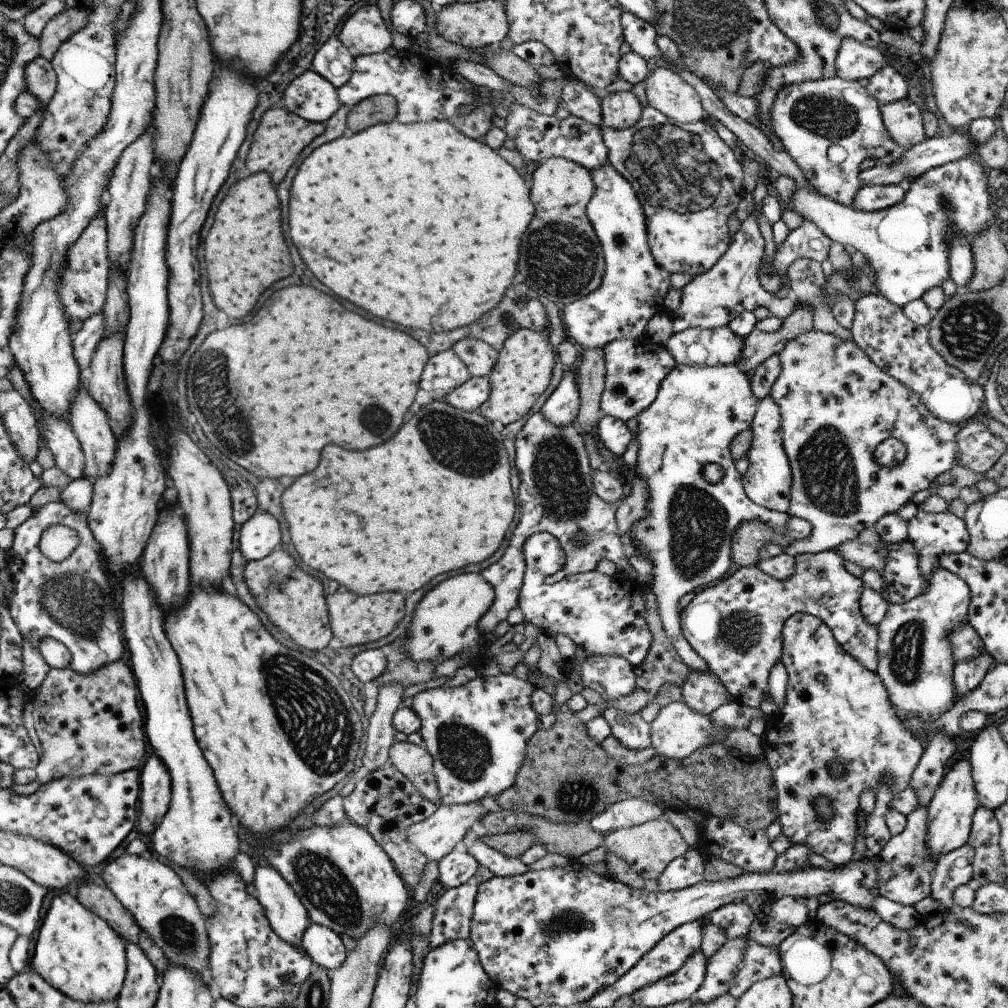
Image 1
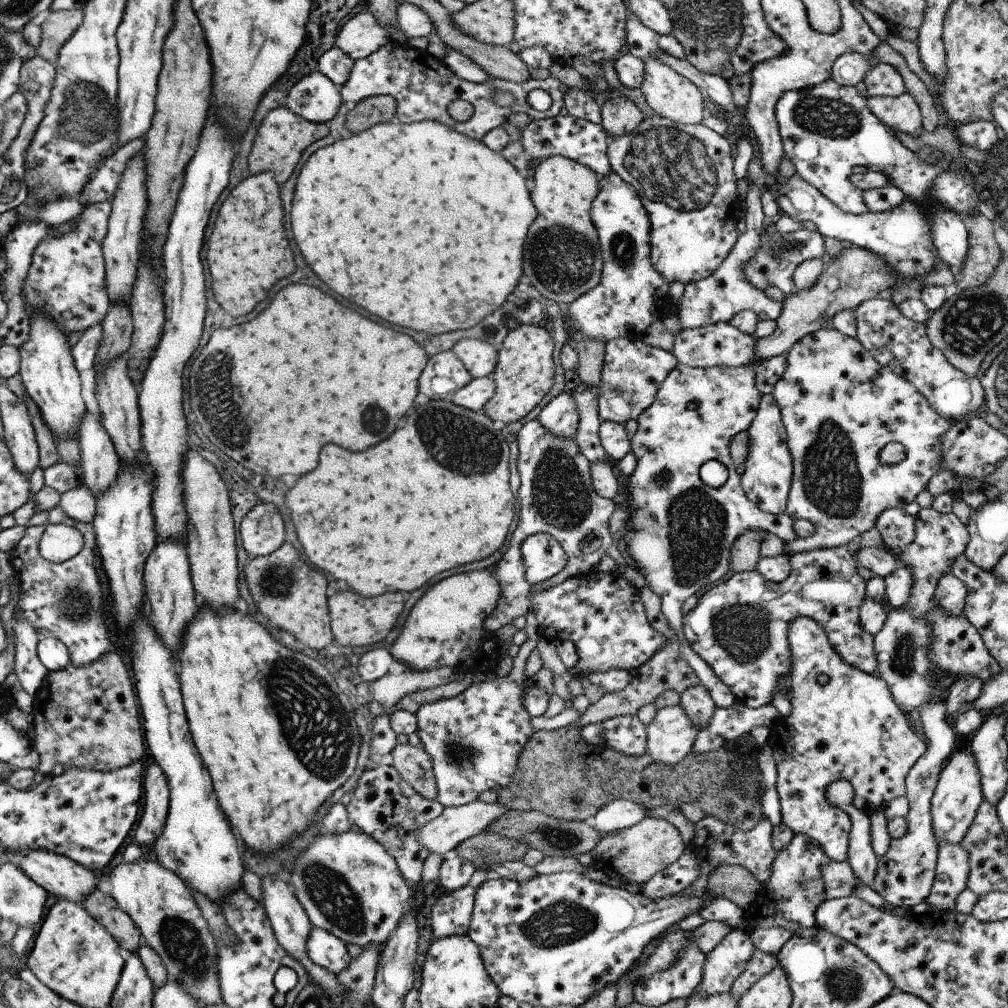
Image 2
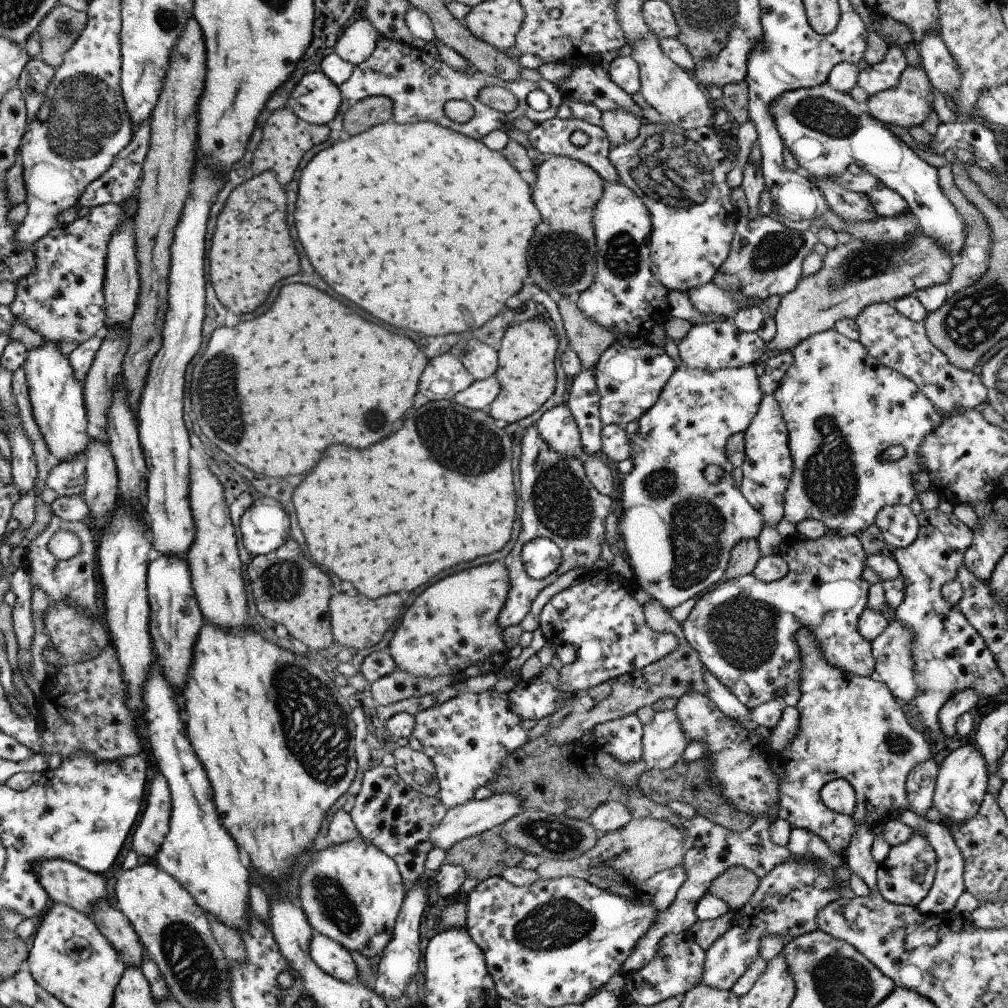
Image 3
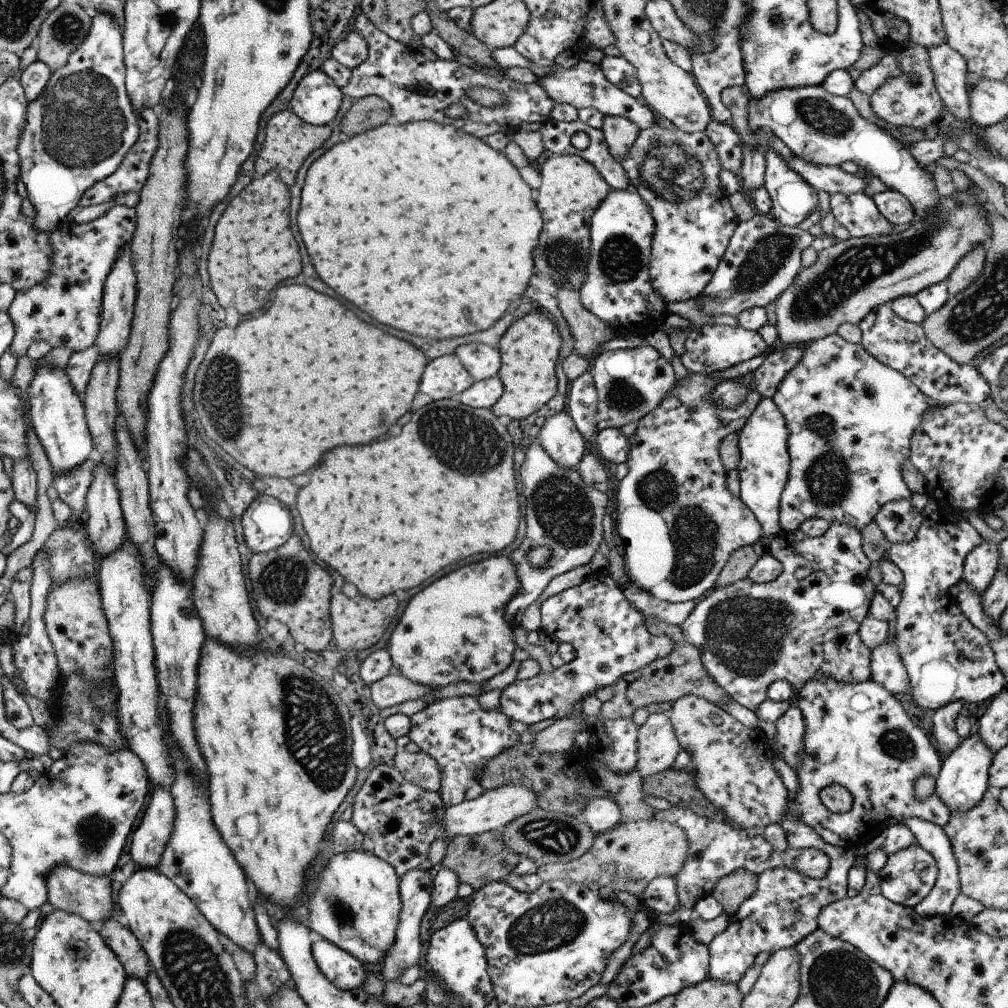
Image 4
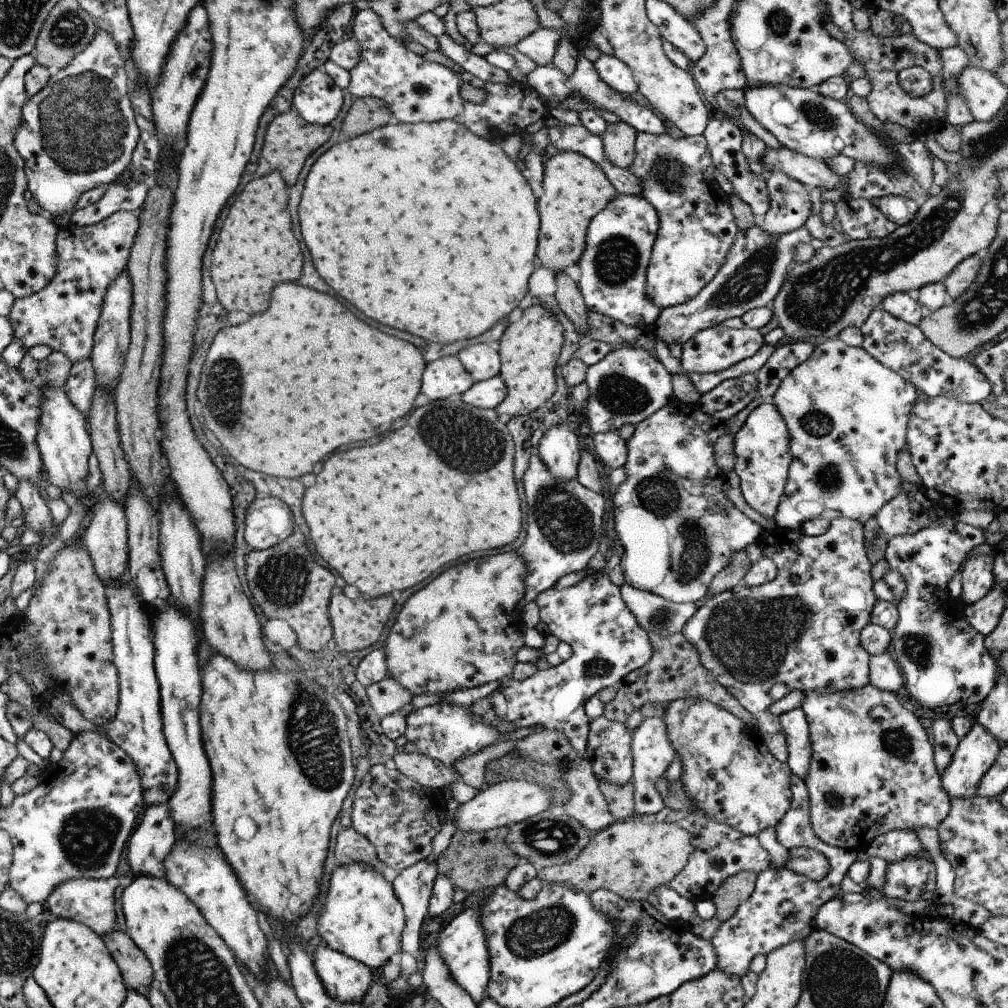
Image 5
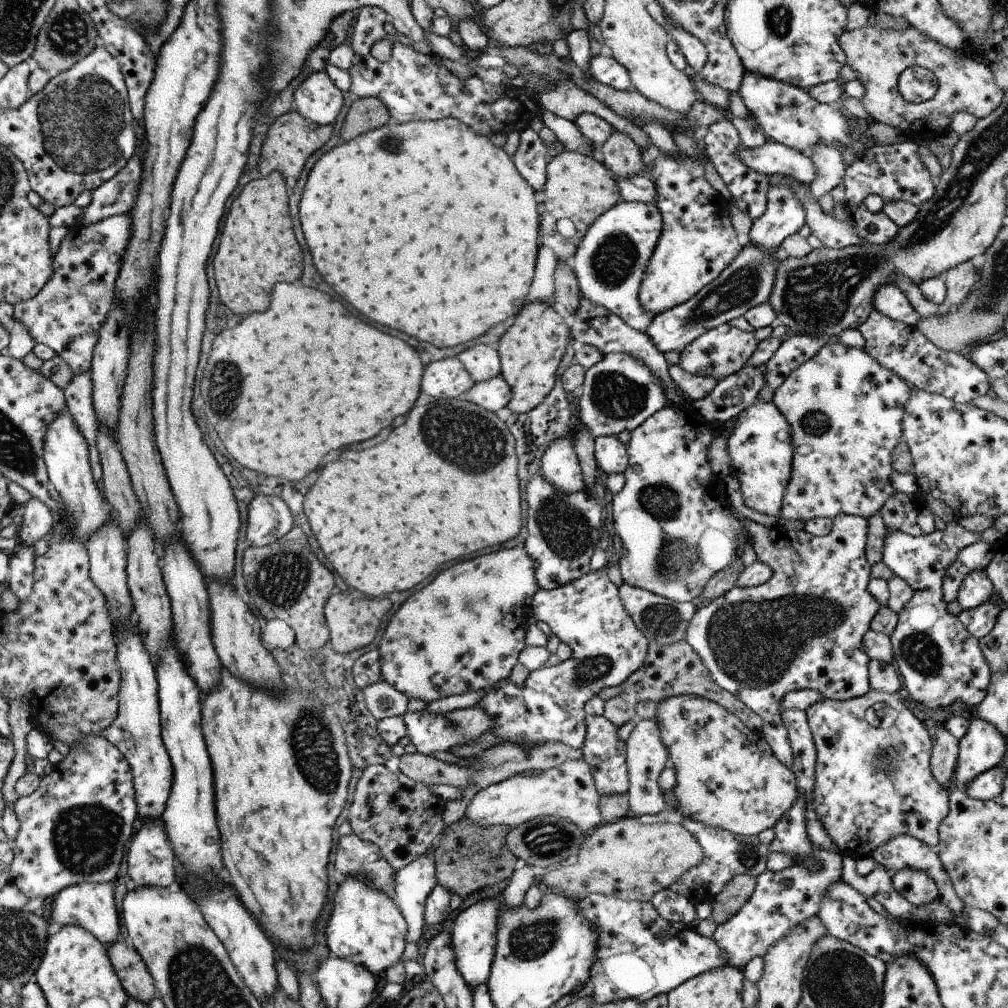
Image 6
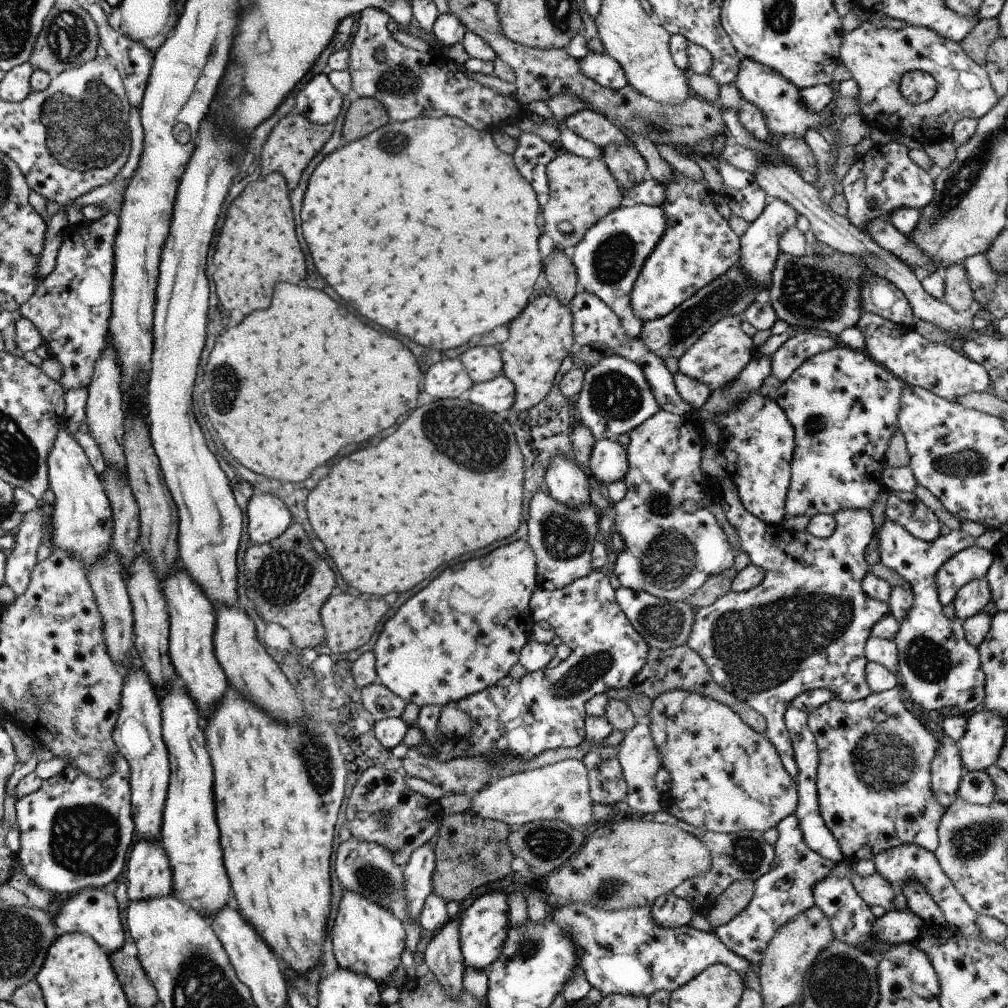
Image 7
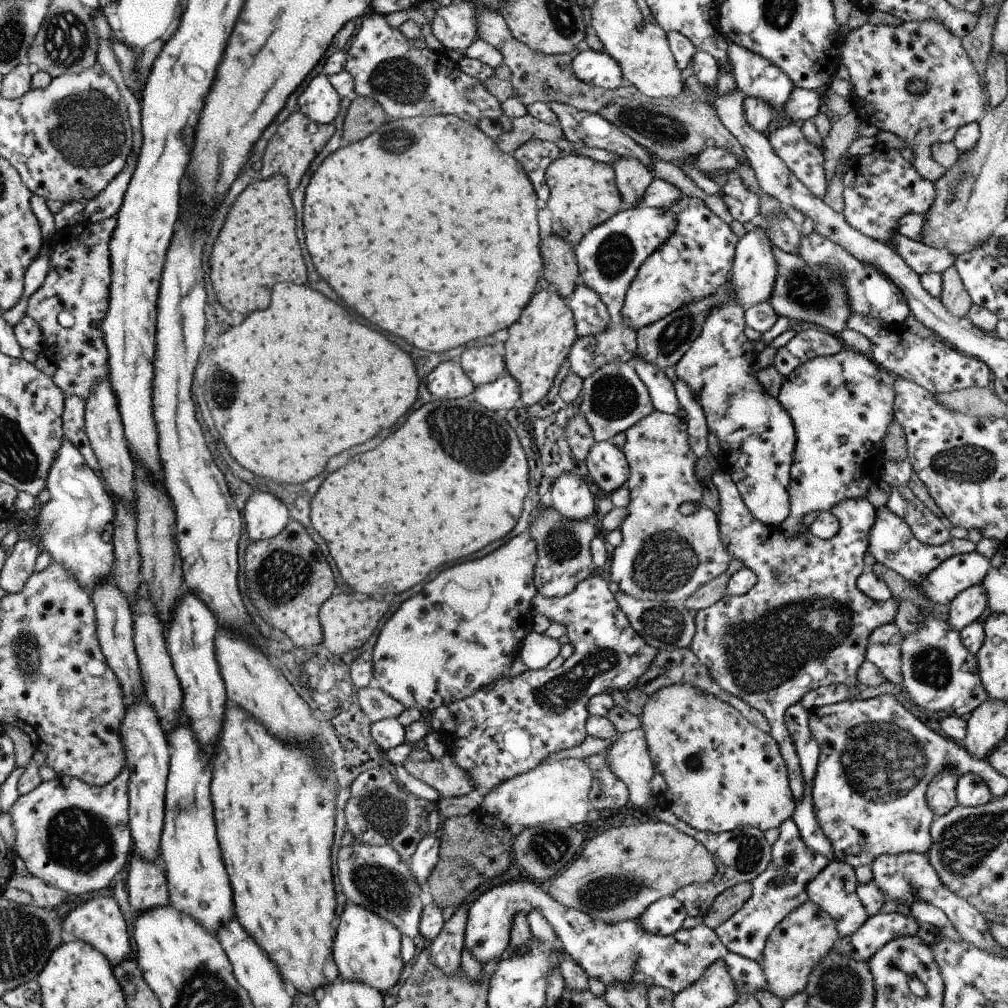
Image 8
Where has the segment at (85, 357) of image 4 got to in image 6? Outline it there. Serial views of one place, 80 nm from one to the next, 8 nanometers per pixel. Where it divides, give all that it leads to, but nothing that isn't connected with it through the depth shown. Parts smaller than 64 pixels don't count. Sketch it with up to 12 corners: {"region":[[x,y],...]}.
{"region":[[91,370],[74,374],[63,389],[68,412],[84,432],[91,467],[100,484],[96,450],[99,425],[92,399]]}

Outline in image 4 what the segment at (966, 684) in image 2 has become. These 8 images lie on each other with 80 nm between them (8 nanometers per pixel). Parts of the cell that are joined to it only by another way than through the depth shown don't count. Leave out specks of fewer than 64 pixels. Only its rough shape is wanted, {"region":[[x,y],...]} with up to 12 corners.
{"region":[[966,702],[936,710],[932,734],[941,760],[961,744],[955,723]]}

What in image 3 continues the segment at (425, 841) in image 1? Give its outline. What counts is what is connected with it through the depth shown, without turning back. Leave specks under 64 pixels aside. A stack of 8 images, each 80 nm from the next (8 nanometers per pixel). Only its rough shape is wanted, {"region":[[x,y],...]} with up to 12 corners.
{"region":[[514,792],[447,810],[431,844],[446,853],[525,810]]}

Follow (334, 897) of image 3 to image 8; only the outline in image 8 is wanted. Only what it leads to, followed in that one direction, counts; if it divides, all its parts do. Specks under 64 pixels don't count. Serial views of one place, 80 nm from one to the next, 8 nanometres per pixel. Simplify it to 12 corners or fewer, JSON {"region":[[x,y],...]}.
{"region":[[346,904],[336,932],[339,977],[386,993],[404,968],[400,930]]}

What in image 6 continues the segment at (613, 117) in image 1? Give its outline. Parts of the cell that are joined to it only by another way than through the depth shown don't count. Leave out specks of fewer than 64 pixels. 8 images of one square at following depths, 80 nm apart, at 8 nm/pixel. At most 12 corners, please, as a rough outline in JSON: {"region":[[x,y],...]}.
{"region":[[613,130],[599,159],[613,176],[632,178],[646,164],[632,136]]}

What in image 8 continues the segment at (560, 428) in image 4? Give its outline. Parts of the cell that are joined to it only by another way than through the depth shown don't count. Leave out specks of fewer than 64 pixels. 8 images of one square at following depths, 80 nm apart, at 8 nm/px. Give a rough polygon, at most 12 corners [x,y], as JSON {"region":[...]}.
{"region":[[572,472],[558,474],[552,504],[568,520],[596,514],[592,492]]}

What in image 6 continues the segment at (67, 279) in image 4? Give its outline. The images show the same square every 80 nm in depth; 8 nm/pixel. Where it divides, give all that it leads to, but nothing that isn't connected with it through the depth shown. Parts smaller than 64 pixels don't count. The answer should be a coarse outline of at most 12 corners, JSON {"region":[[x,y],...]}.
{"region":[[129,213],[72,225],[39,295],[14,306],[73,375],[114,308]]}

